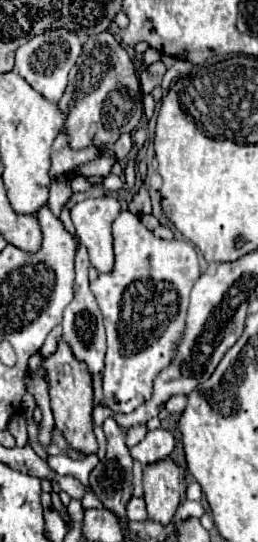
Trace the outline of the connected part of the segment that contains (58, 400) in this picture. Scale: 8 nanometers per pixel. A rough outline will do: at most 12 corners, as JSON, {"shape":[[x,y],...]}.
{"shape":[[60,341],[44,359],[56,429],[92,455],[92,377]]}

